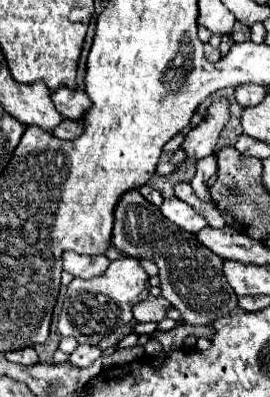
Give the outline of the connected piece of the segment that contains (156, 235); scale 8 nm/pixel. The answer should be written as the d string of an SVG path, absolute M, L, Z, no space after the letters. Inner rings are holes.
M137 189L123 193L113 213L113 245L125 255L139 253L139 257L155 261L159 267L161 295L181 311L183 325L213 325L215 319L229 315L237 307L237 295L223 275L223 259L207 251L193 233L167 221Z

